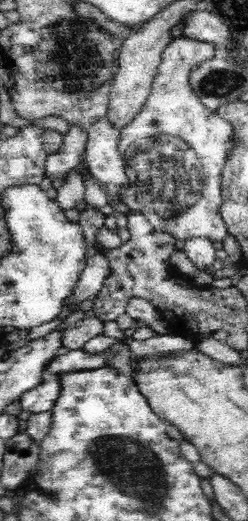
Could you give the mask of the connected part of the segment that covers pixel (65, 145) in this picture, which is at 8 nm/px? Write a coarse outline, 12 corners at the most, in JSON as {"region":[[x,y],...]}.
{"region":[[70,123],[62,147],[48,154],[45,177],[62,179],[79,164],[88,135]]}

